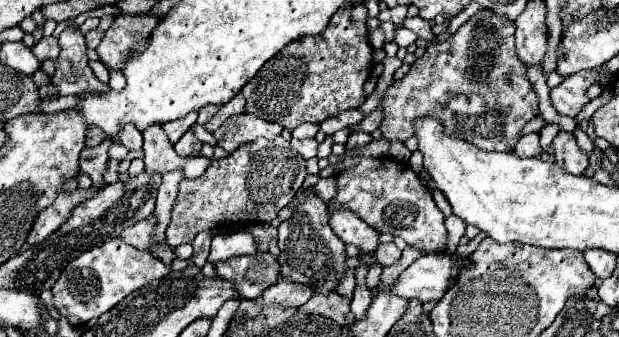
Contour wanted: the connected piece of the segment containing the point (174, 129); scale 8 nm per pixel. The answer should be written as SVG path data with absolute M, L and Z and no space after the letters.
M193 111L193 113L187 113L181 119L175 119L171 123L165 123L163 125L163 131L165 131L165 135L169 137L171 143L177 143L177 139L183 137L183 133L191 129L191 125L195 125L195 121L197 121L197 113Z

